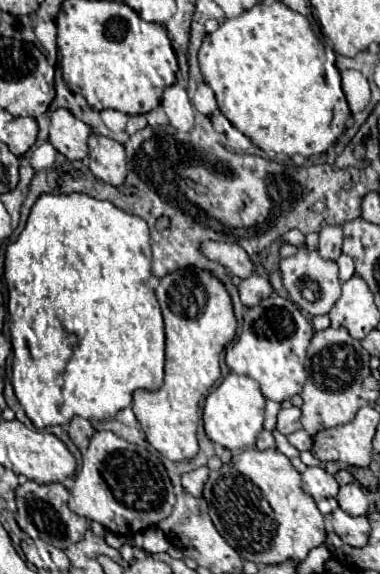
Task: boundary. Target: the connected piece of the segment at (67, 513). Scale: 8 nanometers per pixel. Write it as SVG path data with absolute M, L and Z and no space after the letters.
M26 481L16 489L16 521L18 527L30 535L32 539L42 539L58 549L68 549L70 545L78 543L84 533L90 529L90 519L78 517L68 509L70 491L62 483L50 483L50 485L38 485L34 481Z

